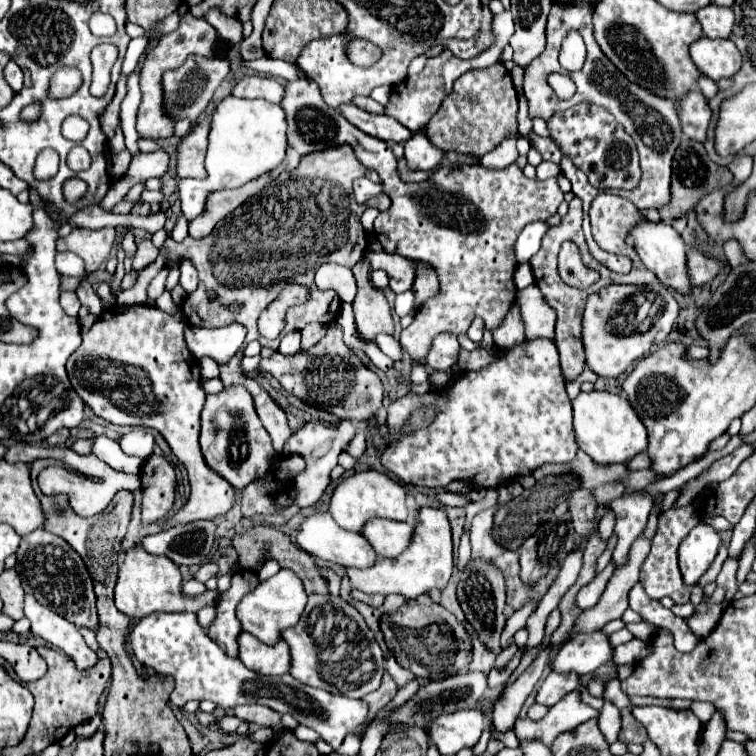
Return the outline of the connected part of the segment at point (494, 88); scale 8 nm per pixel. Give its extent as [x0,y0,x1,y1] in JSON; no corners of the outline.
[426,63,518,159]

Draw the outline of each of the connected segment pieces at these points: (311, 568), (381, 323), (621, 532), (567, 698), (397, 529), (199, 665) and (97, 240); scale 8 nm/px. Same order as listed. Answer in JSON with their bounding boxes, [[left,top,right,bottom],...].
[[234,527,328,595],[354,259,394,341],[610,493,652,567],[514,689,598,745],[362,519,414,559],[126,613,372,749],[58,227,116,273]]

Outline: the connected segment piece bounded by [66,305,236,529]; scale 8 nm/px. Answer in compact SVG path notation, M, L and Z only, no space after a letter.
M112 305L100 315L100 319L96 319L92 329L82 335L82 345L66 363L72 387L98 417L114 425L142 425L156 429L166 439L172 453L184 463L192 489L190 499L174 517L166 521L166 529L180 523L192 523L196 519L214 519L224 515L234 507L236 501L236 489L226 479L220 479L220 475L216 475L200 455L200 411L206 395L200 385L198 359L188 351L184 341L186 325L188 323L182 311L168 315L154 305Z

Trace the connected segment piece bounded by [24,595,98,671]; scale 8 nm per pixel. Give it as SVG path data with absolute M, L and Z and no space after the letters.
M26 595L24 613L32 621L32 633L62 649L76 663L78 671L88 671L98 663L98 655L84 643L74 623L48 611L48 607L42 607L32 595Z

